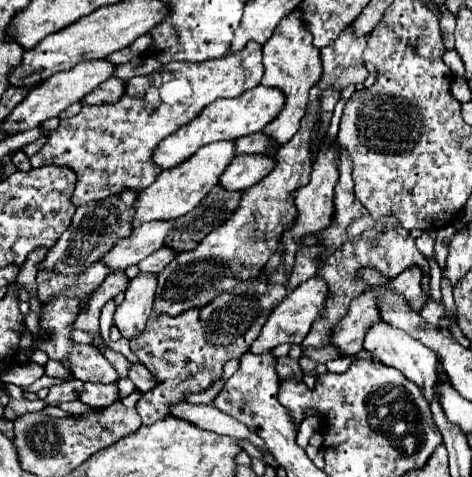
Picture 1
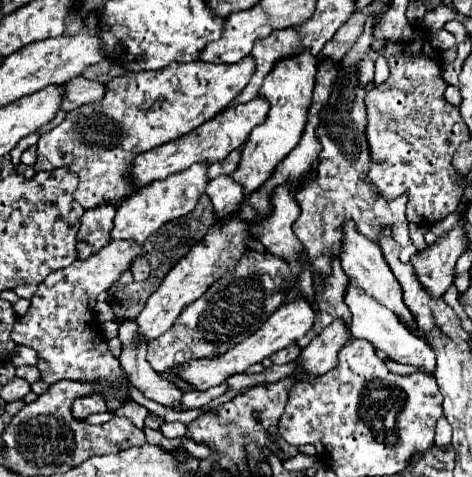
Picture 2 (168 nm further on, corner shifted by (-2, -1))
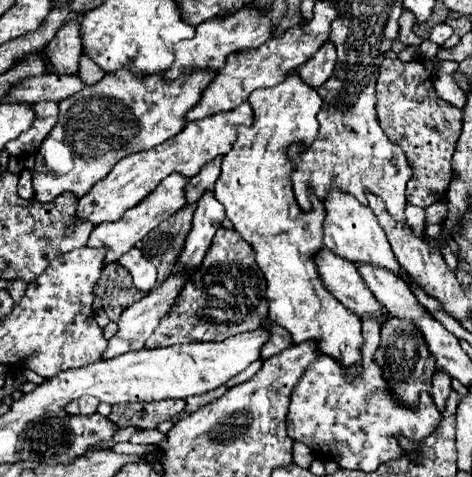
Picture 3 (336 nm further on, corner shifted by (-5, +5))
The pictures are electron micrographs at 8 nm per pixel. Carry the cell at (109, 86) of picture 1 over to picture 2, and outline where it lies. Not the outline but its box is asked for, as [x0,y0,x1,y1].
[62,76,106,110]

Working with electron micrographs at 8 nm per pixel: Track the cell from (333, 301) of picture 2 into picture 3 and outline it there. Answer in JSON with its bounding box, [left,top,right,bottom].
[213,72,361,374]

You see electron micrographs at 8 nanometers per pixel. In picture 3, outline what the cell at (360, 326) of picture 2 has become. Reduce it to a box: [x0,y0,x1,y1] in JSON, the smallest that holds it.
[319,248,383,316]

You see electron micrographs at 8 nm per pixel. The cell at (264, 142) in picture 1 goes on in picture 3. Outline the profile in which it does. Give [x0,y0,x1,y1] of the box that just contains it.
[185,156,221,204]

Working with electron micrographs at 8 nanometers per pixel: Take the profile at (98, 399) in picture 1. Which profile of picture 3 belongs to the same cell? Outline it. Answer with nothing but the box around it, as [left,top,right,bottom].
[77,396,99,414]

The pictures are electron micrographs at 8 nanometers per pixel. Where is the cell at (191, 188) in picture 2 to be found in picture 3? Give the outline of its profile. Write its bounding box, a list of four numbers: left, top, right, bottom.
[87,174,189,264]

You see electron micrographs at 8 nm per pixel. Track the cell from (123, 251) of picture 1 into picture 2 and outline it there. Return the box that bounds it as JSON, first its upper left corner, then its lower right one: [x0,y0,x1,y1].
[12,240,142,384]

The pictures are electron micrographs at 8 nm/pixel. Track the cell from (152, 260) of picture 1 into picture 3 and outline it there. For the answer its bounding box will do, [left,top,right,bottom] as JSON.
[119,248,157,292]

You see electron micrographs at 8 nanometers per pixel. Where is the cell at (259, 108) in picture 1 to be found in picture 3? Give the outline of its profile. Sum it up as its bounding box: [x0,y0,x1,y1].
[75,102,251,226]

